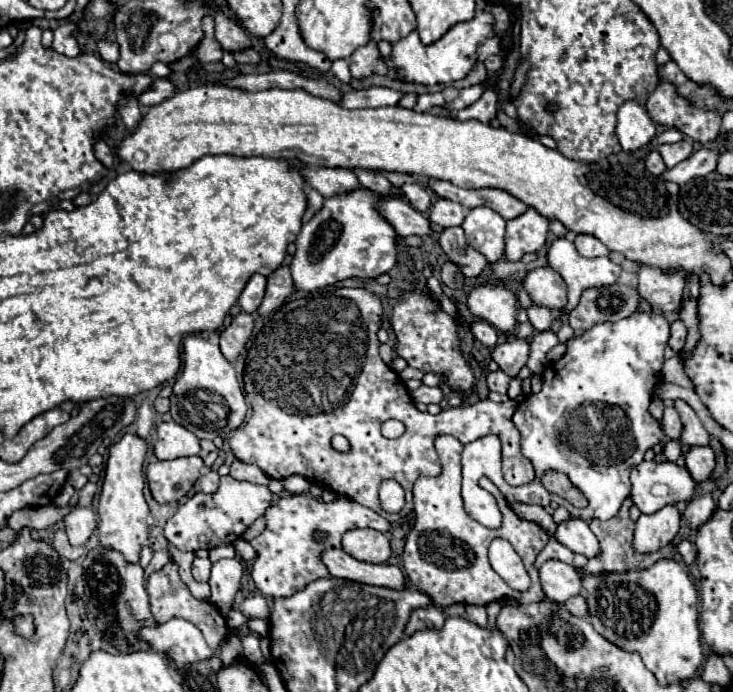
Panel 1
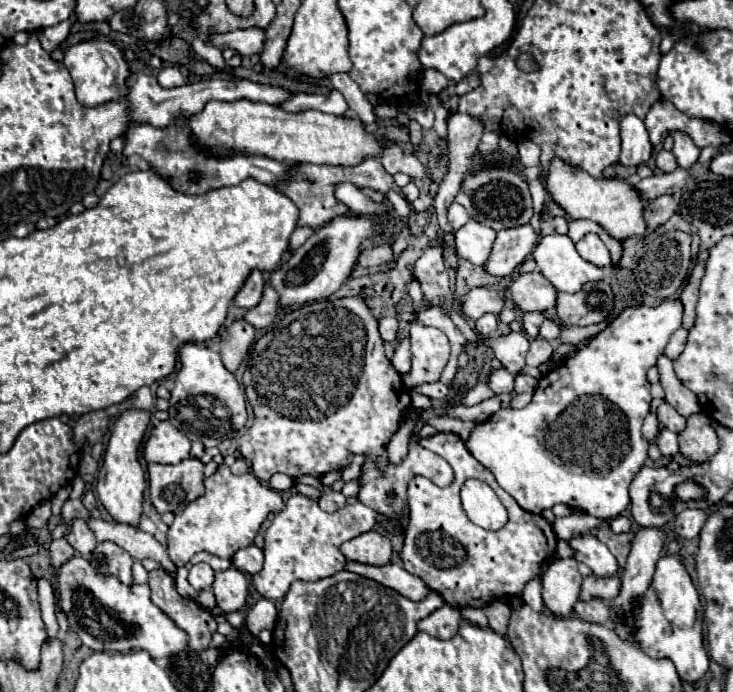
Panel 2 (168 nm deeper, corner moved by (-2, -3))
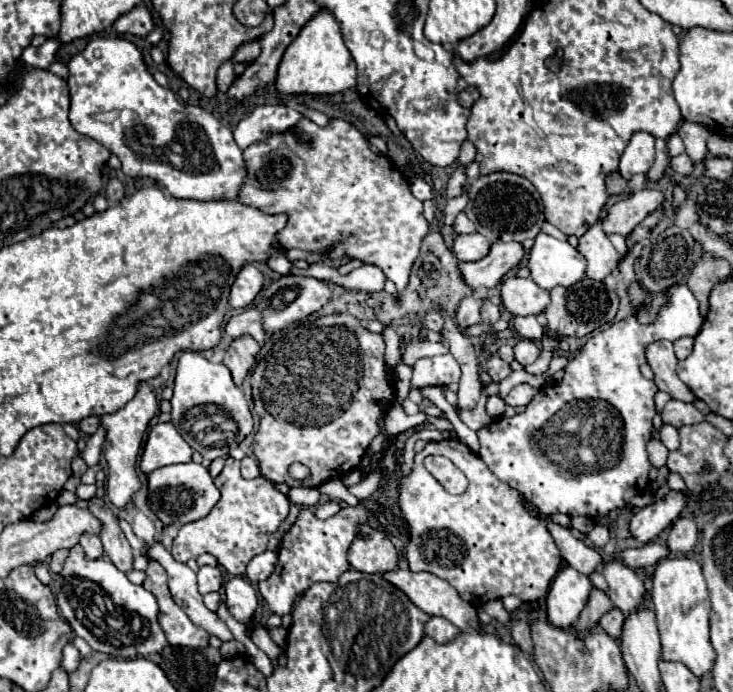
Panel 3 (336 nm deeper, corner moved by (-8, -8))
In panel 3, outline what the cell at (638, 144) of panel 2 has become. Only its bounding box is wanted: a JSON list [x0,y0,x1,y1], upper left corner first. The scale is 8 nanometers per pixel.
[619,132,655,180]

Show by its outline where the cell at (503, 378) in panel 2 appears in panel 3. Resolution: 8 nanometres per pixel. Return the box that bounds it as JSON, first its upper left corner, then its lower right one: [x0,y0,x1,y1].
[505,384,537,406]

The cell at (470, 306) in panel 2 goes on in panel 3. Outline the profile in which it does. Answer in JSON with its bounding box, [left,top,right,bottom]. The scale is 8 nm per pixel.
[455,296,481,328]

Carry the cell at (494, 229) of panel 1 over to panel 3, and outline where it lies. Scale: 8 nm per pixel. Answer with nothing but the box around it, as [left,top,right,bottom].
[453,232,491,262]

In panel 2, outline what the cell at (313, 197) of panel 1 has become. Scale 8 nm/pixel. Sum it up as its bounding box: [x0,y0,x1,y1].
[288,227,312,252]

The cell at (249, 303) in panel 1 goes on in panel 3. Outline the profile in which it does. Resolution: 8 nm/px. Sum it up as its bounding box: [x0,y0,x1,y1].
[229,264,263,308]

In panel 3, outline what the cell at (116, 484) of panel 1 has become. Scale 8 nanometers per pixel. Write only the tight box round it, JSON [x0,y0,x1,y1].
[101,382,159,508]

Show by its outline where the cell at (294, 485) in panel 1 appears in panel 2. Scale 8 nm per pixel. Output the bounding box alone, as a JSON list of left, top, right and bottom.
[293,475,345,511]

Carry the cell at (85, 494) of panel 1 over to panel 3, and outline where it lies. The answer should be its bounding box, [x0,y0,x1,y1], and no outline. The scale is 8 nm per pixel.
[89,496,133,572]

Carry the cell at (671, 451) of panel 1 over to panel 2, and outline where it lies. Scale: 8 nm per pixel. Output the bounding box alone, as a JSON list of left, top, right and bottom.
[657,429,679,457]

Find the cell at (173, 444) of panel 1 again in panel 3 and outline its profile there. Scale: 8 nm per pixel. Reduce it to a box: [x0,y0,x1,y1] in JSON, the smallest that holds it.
[139,422,191,474]

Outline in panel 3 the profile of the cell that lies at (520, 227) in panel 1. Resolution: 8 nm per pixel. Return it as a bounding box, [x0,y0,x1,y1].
[459,242,525,290]

